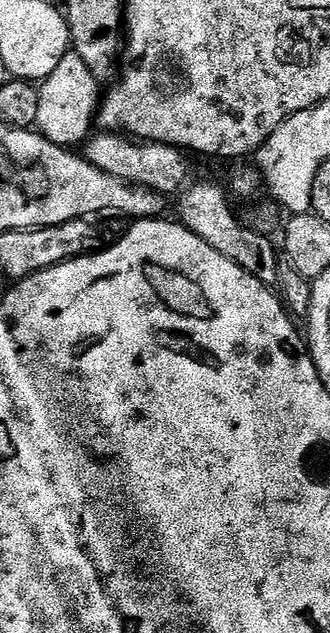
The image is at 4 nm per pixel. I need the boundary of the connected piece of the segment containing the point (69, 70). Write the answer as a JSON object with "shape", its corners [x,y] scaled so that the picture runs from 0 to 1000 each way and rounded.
{"shape":[[[209,79],[164,114],[118,134],[118,142],[109,202],[121,213],[200,235],[230,231],[218,227],[252,229],[282,213],[309,156],[306,134],[276,115],[273,106],[248,98],[236,84]]]}

